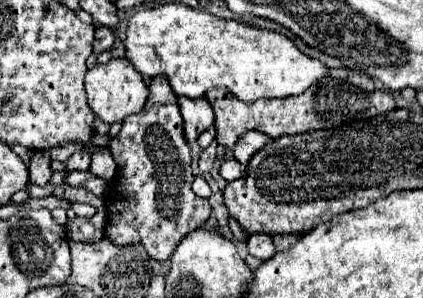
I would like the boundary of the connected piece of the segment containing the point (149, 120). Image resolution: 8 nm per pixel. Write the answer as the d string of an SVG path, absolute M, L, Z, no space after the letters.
M152 79L150 83L150 95L146 101L146 107L138 113L132 115L130 119L124 119L120 133L114 137L114 143L108 145L116 165L118 173L106 187L104 203L108 209L108 221L104 227L104 235L108 241L114 245L132 245L132 243L142 243L144 249L148 251L150 259L156 259L158 263L164 263L172 257L174 249L178 243L196 229L202 229L204 223L208 221L212 207L206 199L196 197L192 191L192 157L190 157L190 147L184 139L182 131L182 115L178 111L176 95L170 91L170 85L166 79Z

